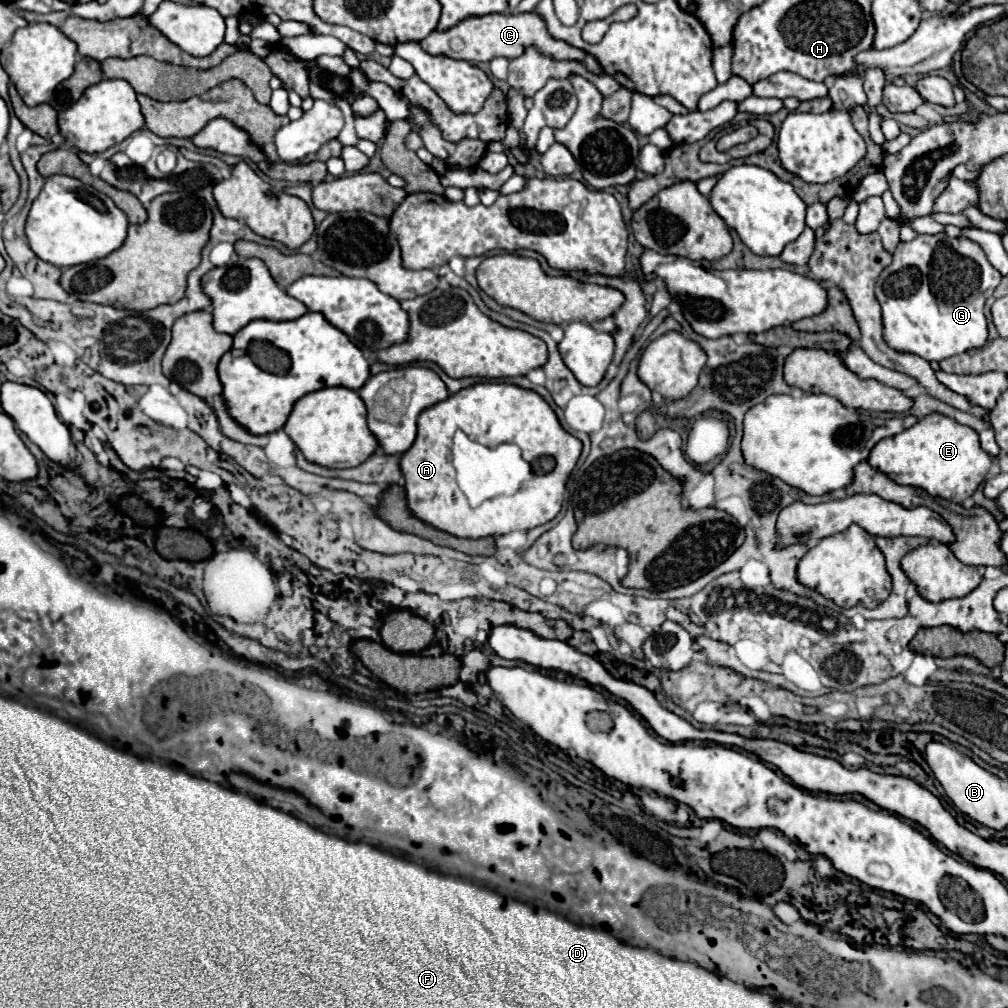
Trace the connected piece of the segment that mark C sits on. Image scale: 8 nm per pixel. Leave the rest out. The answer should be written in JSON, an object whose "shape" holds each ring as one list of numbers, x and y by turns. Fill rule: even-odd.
{"shape":[[498,13,498,15,484,15,484,17,472,17,464,19,456,27,440,33,432,31,426,39,420,41,422,49,430,55,448,55,452,59,464,59,472,63,480,61,492,61,494,57,506,57,516,59,520,57,528,47,536,47,542,55,554,59,554,61,580,61,584,63,584,51,568,45,566,41,554,39,548,29,546,21,538,13]]}

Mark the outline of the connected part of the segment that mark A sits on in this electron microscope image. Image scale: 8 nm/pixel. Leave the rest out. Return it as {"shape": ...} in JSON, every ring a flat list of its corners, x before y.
{"shape":[[476,383,420,413,416,441,402,455,400,467,406,479,406,493,408,493,408,503,410,503,408,507,416,517,420,517,424,523,436,529,442,529,450,535,480,539,488,535,498,537,512,531,532,529,532,527,552,521,562,509,566,481,572,469,576,467,580,453,582,453,582,441,572,437,568,431,564,431,554,409,536,391,522,389,512,383]]}

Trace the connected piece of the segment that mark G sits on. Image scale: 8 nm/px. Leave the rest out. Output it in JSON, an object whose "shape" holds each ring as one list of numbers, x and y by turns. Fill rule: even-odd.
{"shape":[[938,233,938,235,918,235,916,239,912,241,900,241,896,251,894,251,894,261,880,273,878,277,878,283,876,283,876,297,882,305,882,321,884,321,884,341,896,349,896,351,906,351,906,353,914,353,914,355,920,355,928,361,942,361,942,359,948,359,948,357,954,357,954,355,960,355,964,351,970,351,970,349,980,349,986,341,988,341,988,319,984,315,984,303,988,297,992,297,994,289,1000,285,1000,271,996,271,990,261,986,259,982,247,966,237,948,237,946,233]]}

